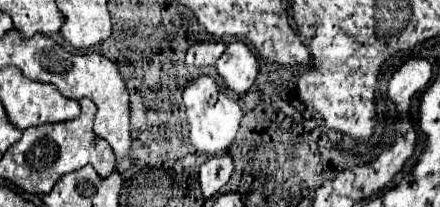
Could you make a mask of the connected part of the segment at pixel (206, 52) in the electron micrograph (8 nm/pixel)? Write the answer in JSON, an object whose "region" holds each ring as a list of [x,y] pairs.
{"region":[[[222,41],[194,43],[194,45],[190,45],[190,49],[186,53],[186,65],[192,65],[192,67],[214,65],[218,61],[218,57],[224,53],[224,49],[226,49],[226,45]]]}

